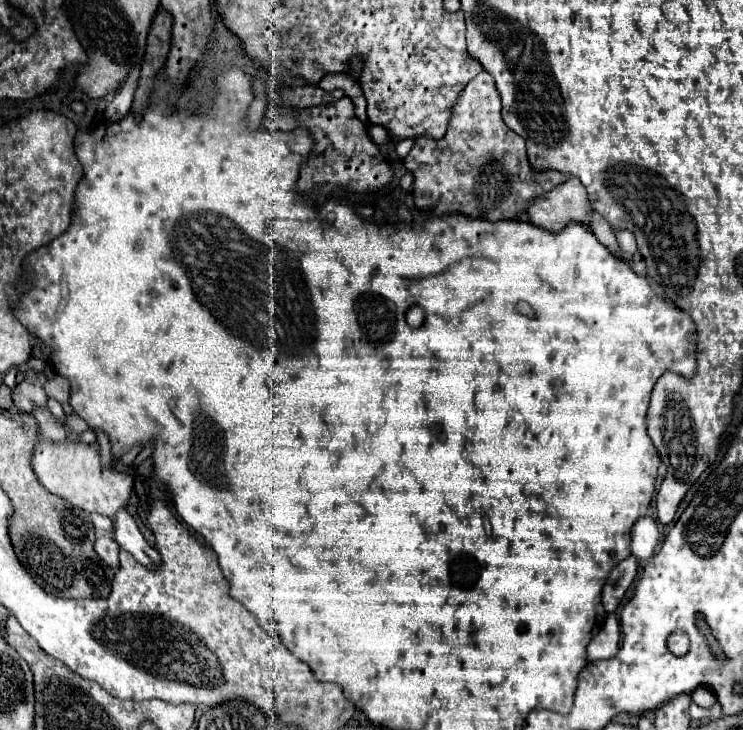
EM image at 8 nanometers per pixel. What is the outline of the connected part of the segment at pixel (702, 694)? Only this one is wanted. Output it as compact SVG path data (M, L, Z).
M699 686L699 688L695 690L695 704L701 706L701 708L711 708L713 704L717 704L717 696L715 696L709 688Z

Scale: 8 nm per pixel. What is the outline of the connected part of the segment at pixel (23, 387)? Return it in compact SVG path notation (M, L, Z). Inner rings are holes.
M21 382L21 384L13 390L13 404L15 404L21 412L33 412L35 408L47 406L47 394L43 392L43 388L41 388L39 384Z

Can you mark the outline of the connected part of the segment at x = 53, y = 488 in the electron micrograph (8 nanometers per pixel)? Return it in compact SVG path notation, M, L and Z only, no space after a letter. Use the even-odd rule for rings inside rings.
M37 440L33 454L33 470L39 482L53 494L71 500L73 506L83 508L85 512L97 512L115 520L117 512L127 506L127 500L133 490L133 478L115 470L105 470L99 460L99 450L83 444L65 440L61 444L51 444Z

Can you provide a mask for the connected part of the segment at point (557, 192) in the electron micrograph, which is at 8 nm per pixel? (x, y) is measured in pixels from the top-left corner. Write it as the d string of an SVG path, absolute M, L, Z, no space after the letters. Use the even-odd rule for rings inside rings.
M575 176L557 184L553 190L547 192L547 196L533 198L527 204L529 220L553 232L559 232L569 222L589 224L589 210L591 206L587 200L587 192L583 192L583 186Z

